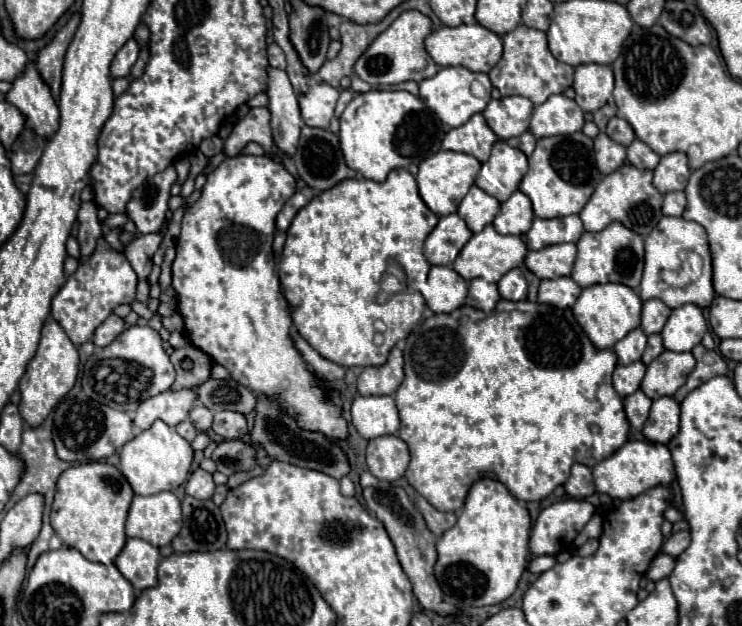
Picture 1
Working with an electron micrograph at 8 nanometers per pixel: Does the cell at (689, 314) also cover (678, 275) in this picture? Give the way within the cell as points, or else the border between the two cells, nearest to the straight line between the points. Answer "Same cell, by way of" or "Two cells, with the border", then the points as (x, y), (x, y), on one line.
Two cells, with the border (672, 310), (676, 309), (677, 307), (681, 307), (681, 305), (686, 305), (687, 303), (694, 303), (702, 309)

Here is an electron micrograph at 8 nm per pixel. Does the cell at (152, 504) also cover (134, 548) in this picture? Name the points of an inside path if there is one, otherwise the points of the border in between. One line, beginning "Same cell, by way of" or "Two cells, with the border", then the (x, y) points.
Two cells, with the border (128, 538), (143, 539), (143, 541), (147, 541), (147, 543), (151, 543), (151, 545), (154, 545), (155, 547), (158, 547), (162, 550)

